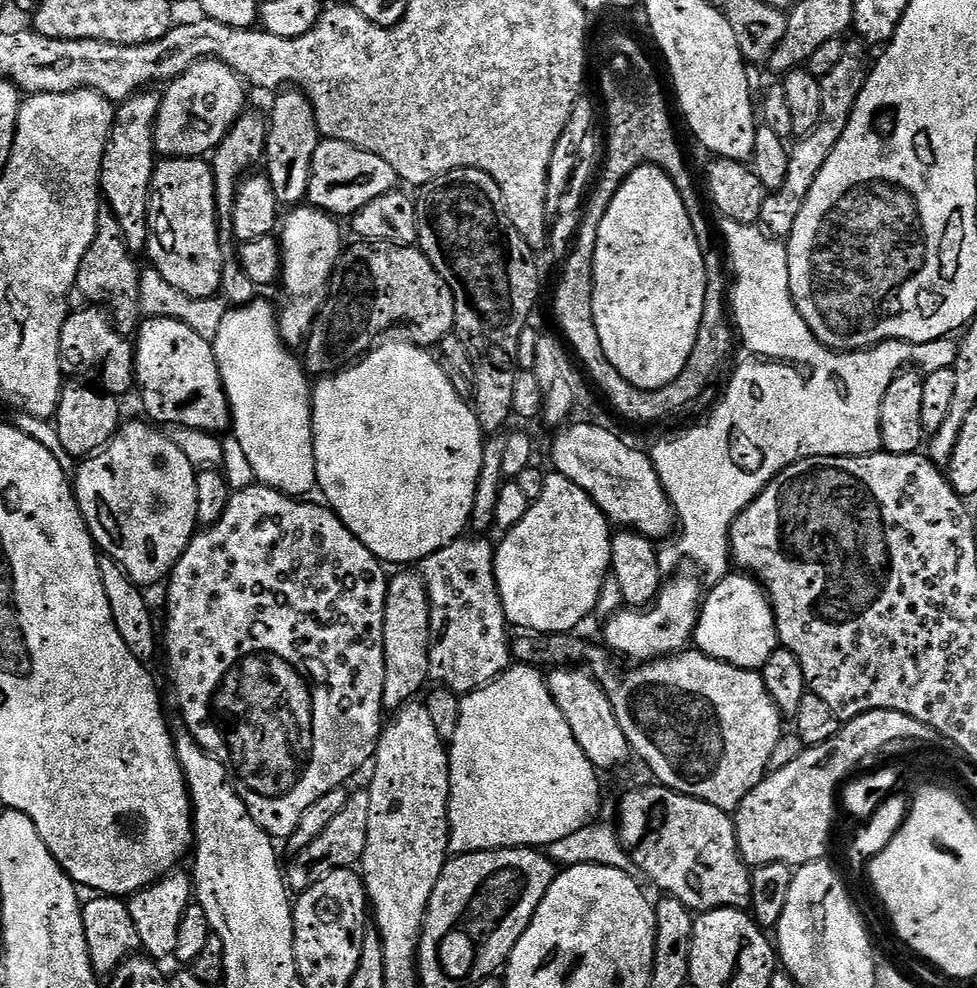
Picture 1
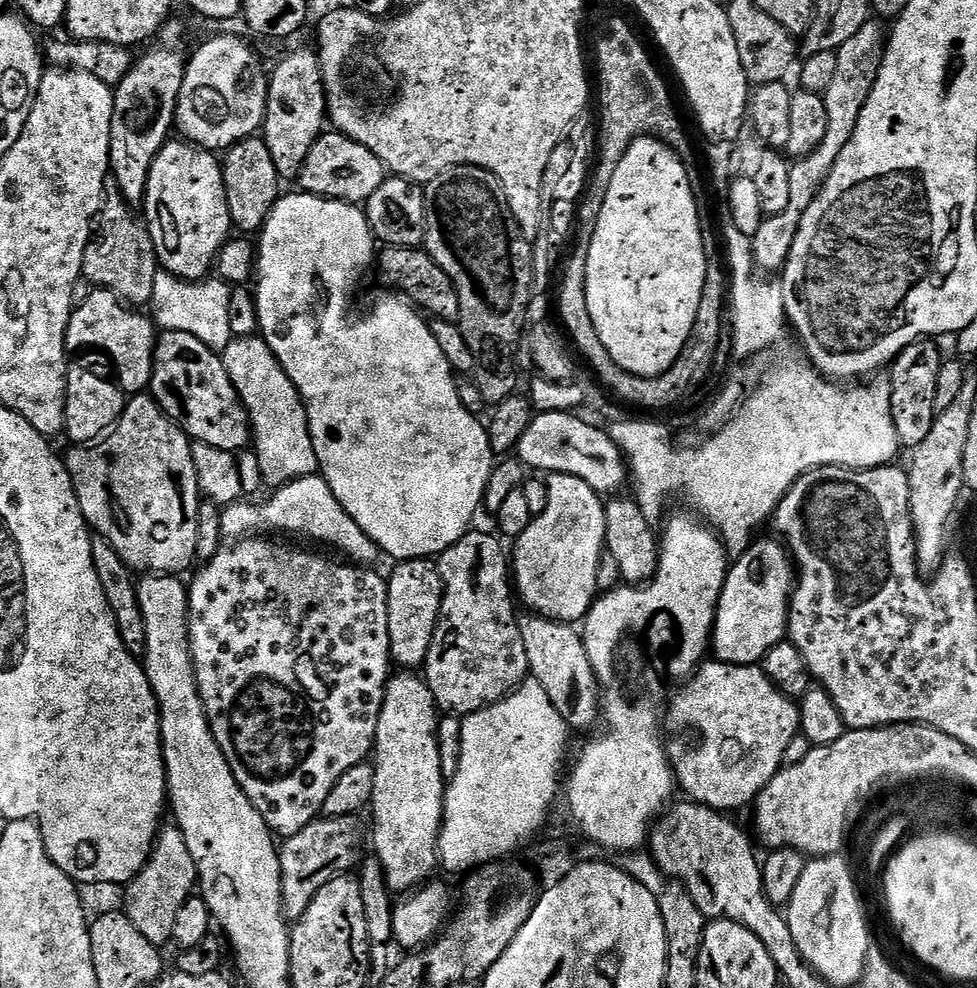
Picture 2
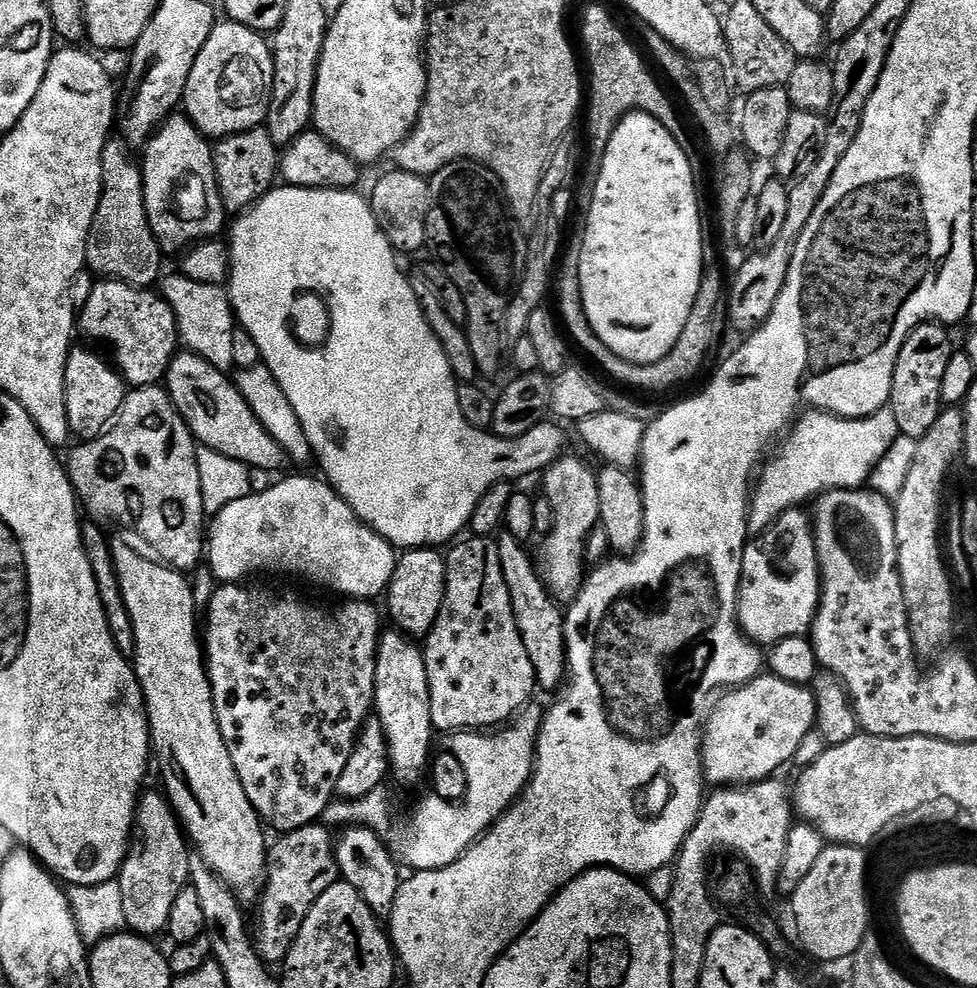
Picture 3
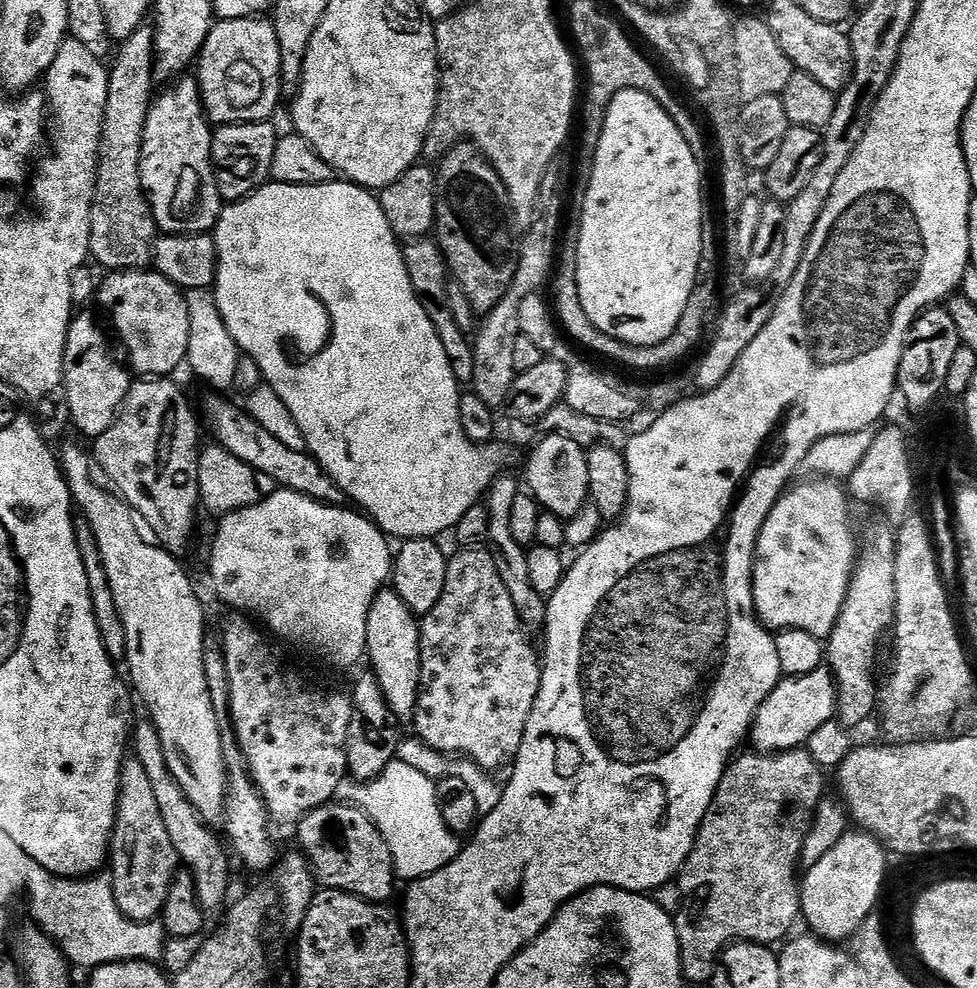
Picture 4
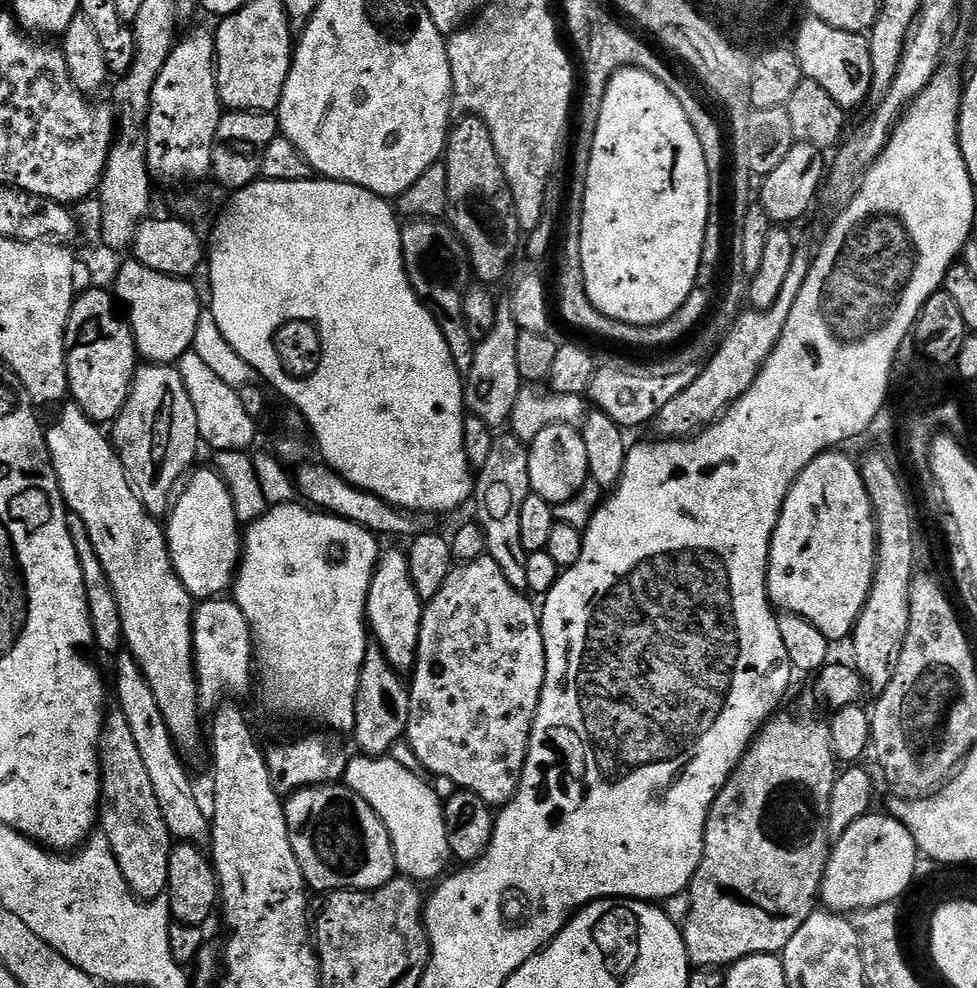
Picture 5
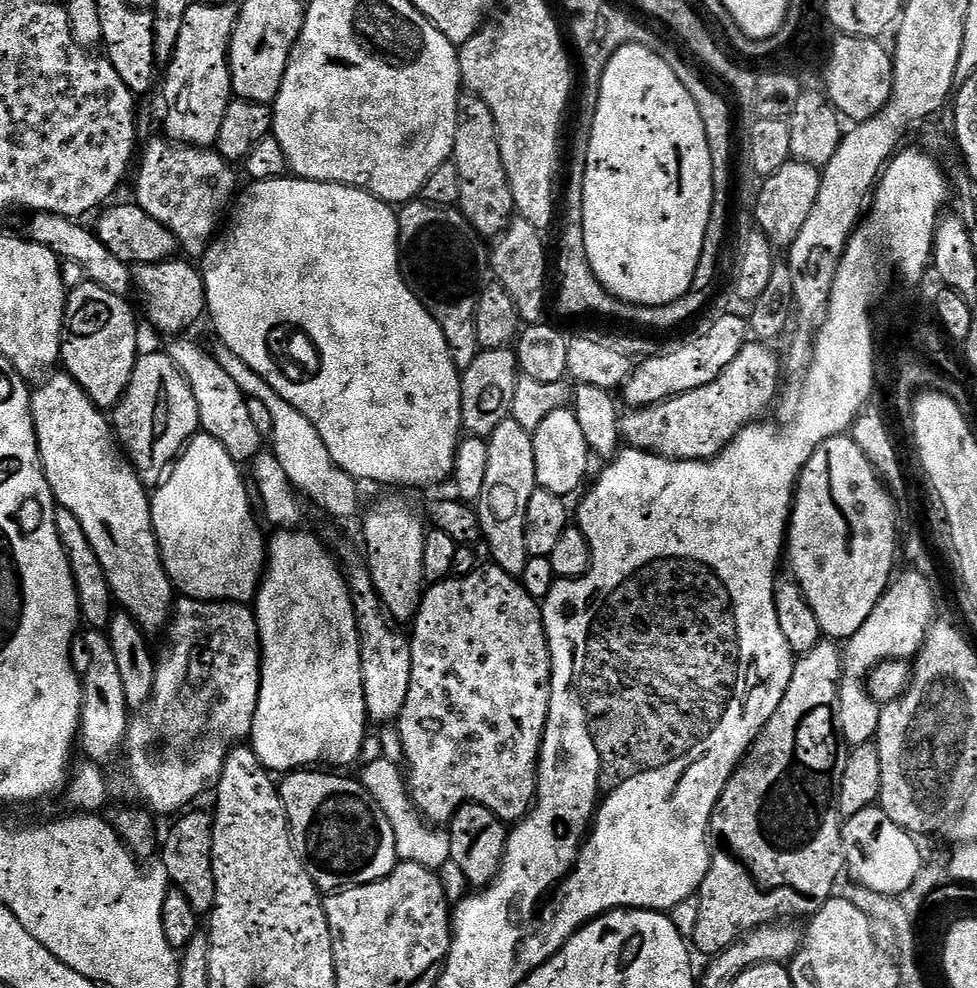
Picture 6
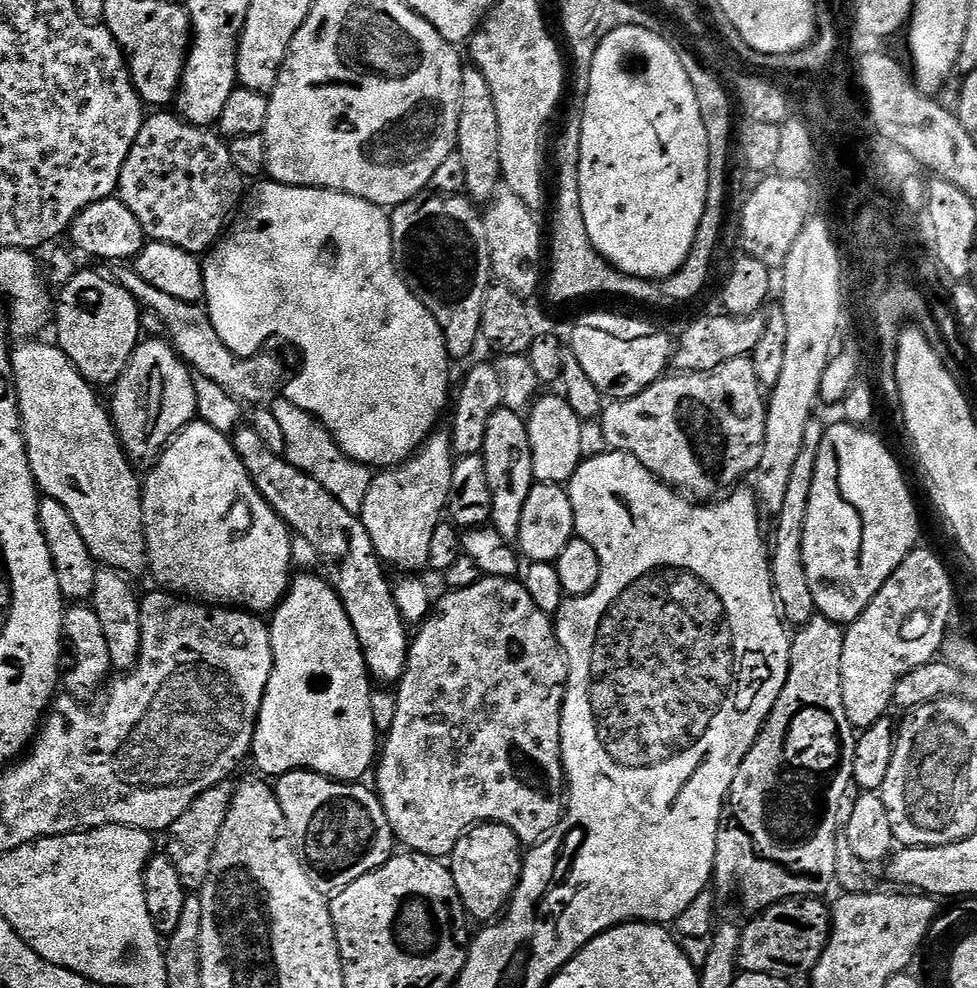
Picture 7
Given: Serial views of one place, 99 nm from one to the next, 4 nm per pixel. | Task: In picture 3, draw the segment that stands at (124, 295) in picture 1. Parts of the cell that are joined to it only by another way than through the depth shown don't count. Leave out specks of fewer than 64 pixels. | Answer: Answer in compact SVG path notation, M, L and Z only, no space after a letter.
M123 138L109 139L106 150L102 150L102 182L104 185L102 186L96 217L88 235L86 264L97 277L121 280L134 285L136 288L151 289L162 276L162 273L160 274L162 253L160 243L157 242L155 234L152 233L152 227L148 225L146 202L144 201L144 174L137 157L135 160L132 155L134 155L133 149Z

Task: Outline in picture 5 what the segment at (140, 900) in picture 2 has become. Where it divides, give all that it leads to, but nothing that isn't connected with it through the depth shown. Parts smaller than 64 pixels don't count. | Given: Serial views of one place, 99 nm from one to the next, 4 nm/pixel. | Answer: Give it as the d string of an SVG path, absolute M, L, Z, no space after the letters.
M118 710L107 713L104 734L100 738L100 795L98 824L103 835L108 837L128 889L145 902L165 895L174 837L168 833L162 818L154 785L134 742L134 734L130 734L130 726Z

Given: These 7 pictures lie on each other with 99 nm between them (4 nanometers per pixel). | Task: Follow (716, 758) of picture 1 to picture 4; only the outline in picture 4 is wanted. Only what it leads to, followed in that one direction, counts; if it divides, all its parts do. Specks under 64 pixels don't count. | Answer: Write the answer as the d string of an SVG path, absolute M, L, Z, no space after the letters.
M821 666L810 674L789 676L781 679L780 685L764 700L756 721L752 724L750 740L755 751L761 754L789 752L792 748L804 748L810 734L818 730L838 712L838 687L835 675Z

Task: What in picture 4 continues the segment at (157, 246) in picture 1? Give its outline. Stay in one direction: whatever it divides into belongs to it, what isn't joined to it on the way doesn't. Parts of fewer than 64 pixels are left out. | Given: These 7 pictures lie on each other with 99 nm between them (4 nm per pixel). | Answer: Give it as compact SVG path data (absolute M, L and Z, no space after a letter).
M180 78L169 83L164 93L157 95L148 109L146 130L142 134L142 186L148 193L148 204L161 233L186 236L189 232L211 233L215 229L222 201L216 185L216 170L212 166L213 125L204 110L204 99L200 97L199 79Z

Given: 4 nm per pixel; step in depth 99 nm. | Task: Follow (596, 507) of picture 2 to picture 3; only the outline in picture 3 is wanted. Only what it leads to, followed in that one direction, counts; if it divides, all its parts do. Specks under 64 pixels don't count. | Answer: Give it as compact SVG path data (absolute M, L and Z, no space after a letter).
M565 454L546 469L542 479L543 495L548 497L550 506L554 506L554 526L552 531L543 537L544 549L541 550L540 556L544 561L539 561L538 568L553 597L560 602L571 602L575 600L581 584L586 579L584 543L600 522L597 473L590 465L583 464L578 457Z

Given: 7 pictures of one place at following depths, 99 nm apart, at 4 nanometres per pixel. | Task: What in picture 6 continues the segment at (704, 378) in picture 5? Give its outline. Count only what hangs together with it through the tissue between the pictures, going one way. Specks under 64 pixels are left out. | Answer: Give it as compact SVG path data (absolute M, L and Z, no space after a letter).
M749 342L707 386L663 400L653 408L628 410L619 417L619 435L625 445L653 452L666 460L710 460L747 424L757 423L772 404L780 384L780 364L764 342Z

